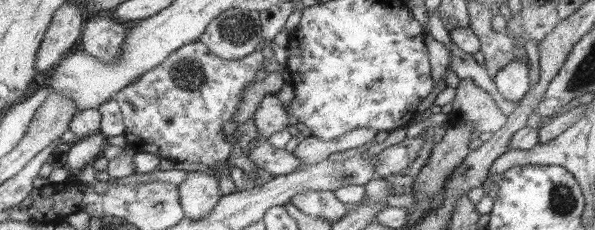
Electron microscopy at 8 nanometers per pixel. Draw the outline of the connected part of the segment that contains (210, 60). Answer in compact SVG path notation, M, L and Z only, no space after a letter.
M199 41L181 47L160 66L145 73L137 81L133 81L116 93L114 99L120 103L124 114L124 135L127 147L136 149L138 152L153 153L161 159L202 163L207 167L213 167L216 163L225 161L232 151L231 145L225 141L221 125L233 119L232 115L239 110L244 87L255 81L255 71L263 63L267 65L267 59L259 51L253 52L245 59L233 62L215 56L209 52L207 44Z

